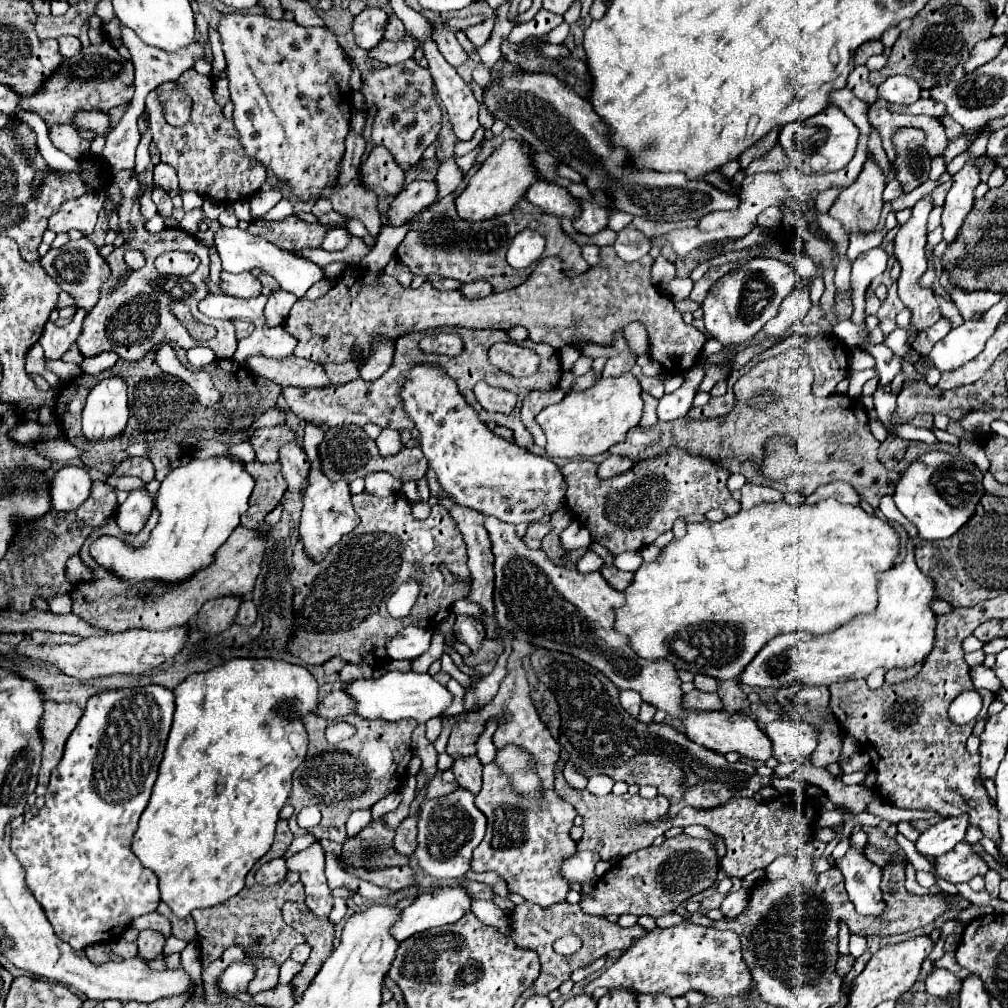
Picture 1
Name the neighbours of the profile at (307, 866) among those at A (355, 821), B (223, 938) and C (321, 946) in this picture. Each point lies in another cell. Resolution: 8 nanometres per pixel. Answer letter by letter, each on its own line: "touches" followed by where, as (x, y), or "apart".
A: apart
B: touches (304, 890)
C: touches (314, 912)

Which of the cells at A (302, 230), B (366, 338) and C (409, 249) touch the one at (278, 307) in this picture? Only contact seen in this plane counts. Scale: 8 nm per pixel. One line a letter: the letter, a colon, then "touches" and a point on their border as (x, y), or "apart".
A: apart
B: touches (290, 310)
C: apart

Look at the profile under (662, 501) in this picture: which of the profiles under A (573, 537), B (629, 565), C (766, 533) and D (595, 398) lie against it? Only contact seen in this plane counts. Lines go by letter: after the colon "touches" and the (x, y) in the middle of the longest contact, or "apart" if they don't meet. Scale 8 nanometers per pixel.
A: touches (585, 528)
B: touches (627, 550)
C: touches (734, 514)
D: touches (579, 457)

